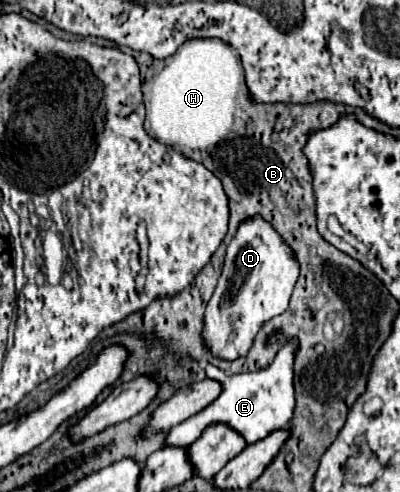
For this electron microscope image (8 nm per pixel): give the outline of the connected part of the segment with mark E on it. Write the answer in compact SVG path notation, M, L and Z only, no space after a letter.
M296 340L288 342L278 352L278 356L274 358L274 362L268 368L248 372L248 374L232 374L232 376L228 376L220 368L208 364L206 366L206 378L220 382L220 386L222 386L220 396L214 402L210 402L204 410L200 410L198 414L190 416L188 420L180 422L178 426L170 428L170 432L168 432L162 446L188 448L190 444L194 444L202 436L204 428L208 428L210 424L218 424L218 422L228 424L230 428L234 428L246 440L246 444L254 444L258 440L264 440L274 430L288 428L288 420L292 420L292 412L294 412L292 364L294 364L296 348L298 348Z

